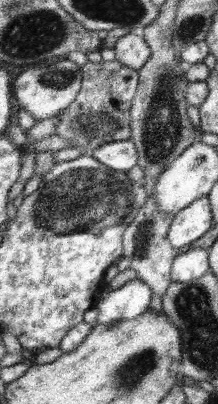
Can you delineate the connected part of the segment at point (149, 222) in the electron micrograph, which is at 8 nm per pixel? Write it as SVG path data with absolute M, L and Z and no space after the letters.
M151 193L150 198L123 233L123 256L129 257L130 268L137 272L136 278L145 282L155 296L163 296L165 291L173 285L170 270L173 259L178 255L176 248L173 248L168 241L168 230L173 219L173 214L167 214L158 209Z

